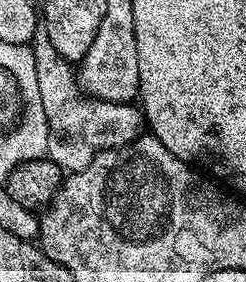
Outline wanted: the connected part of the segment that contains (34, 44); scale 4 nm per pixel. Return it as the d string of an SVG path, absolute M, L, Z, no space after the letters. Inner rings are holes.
M42 24L35 30L30 47L37 68L35 93L43 109L47 157L64 172L84 170L101 152L120 150L144 133L145 119L138 105L100 102L80 90L76 67L53 48L53 40L49 40L49 32Z

